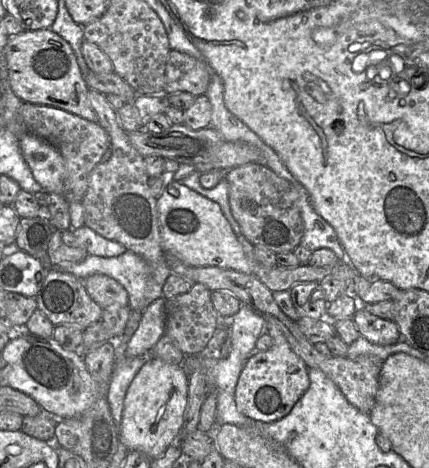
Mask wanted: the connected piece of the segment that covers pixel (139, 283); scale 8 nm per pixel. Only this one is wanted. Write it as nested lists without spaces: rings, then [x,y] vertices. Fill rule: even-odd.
[[[131,250],[114,257],[101,257],[88,255],[79,262],[62,262],[53,266],[60,271],[71,273],[81,280],[93,274],[105,274],[117,280],[127,291],[129,307],[131,310],[144,311],[153,301],[163,297],[163,286],[172,271],[166,260],[160,260],[157,265],[151,267],[146,261]]]

